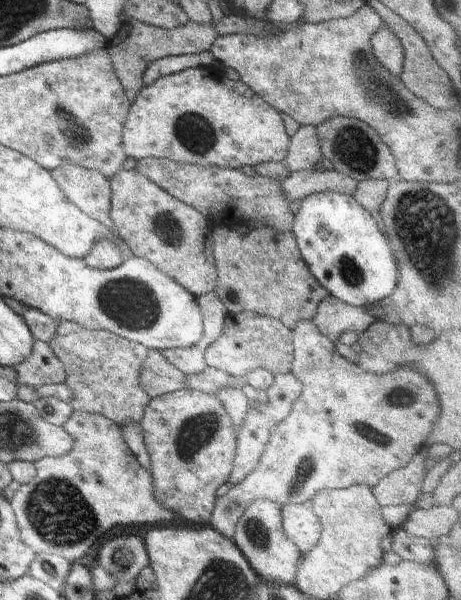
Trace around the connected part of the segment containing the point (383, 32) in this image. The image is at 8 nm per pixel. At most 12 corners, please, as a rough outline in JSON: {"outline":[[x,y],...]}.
{"outline":[[382,22],[371,44],[380,63],[399,77],[404,50]]}

